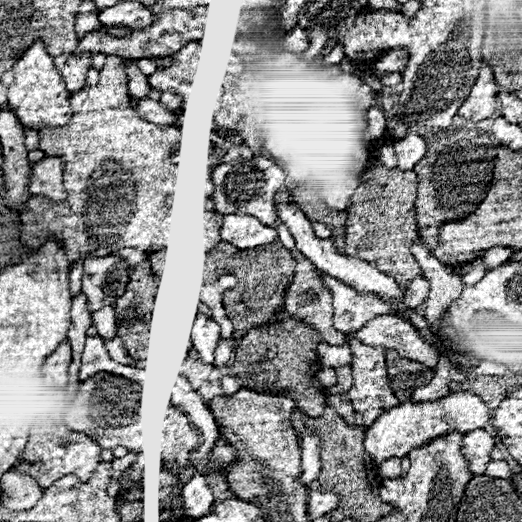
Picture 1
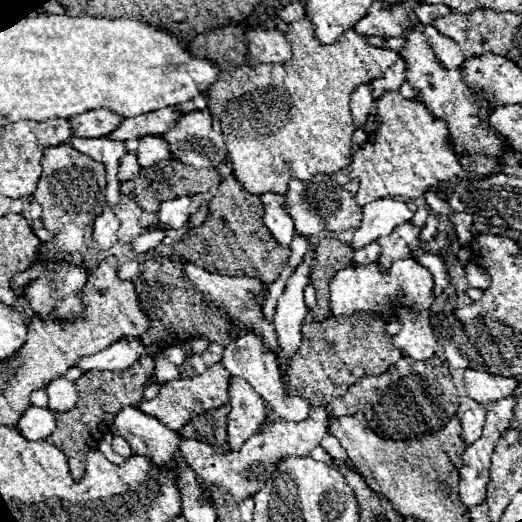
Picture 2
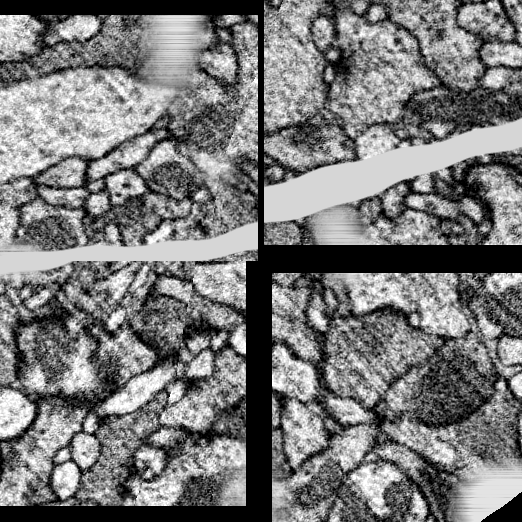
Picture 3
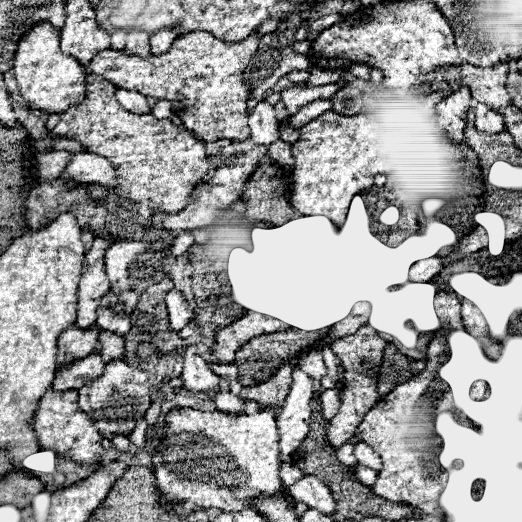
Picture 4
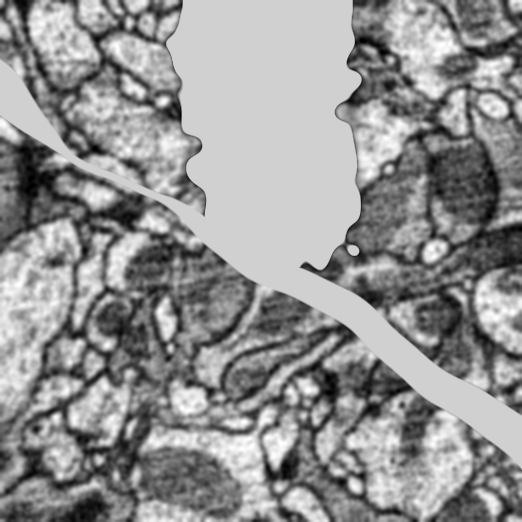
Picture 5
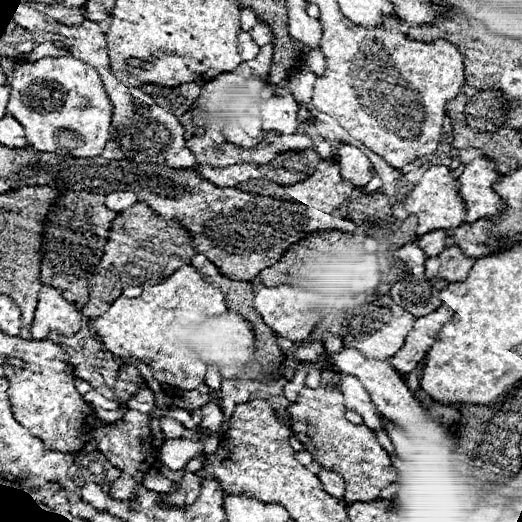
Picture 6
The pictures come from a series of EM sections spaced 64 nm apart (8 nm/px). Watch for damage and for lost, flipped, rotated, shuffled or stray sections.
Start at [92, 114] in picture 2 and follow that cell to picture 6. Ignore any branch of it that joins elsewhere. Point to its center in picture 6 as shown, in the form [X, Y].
[451, 264]

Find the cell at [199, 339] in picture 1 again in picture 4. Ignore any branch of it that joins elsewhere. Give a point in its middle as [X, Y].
[181, 314]

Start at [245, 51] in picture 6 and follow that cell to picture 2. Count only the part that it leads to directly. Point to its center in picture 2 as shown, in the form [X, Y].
[120, 448]

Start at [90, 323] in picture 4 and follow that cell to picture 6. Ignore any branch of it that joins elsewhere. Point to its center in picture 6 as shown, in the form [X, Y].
[426, 331]

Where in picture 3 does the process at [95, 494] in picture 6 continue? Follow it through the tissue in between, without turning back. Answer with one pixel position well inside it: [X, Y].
[428, 12]

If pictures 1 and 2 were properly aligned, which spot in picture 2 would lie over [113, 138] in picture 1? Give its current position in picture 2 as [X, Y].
[322, 89]

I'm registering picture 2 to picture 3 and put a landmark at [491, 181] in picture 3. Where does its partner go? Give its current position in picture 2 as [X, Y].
[493, 251]

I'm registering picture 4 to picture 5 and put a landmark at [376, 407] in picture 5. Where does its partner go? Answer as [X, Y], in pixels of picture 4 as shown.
[384, 395]

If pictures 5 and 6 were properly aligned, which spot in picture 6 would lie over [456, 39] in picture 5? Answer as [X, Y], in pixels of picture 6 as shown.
[9, 385]

